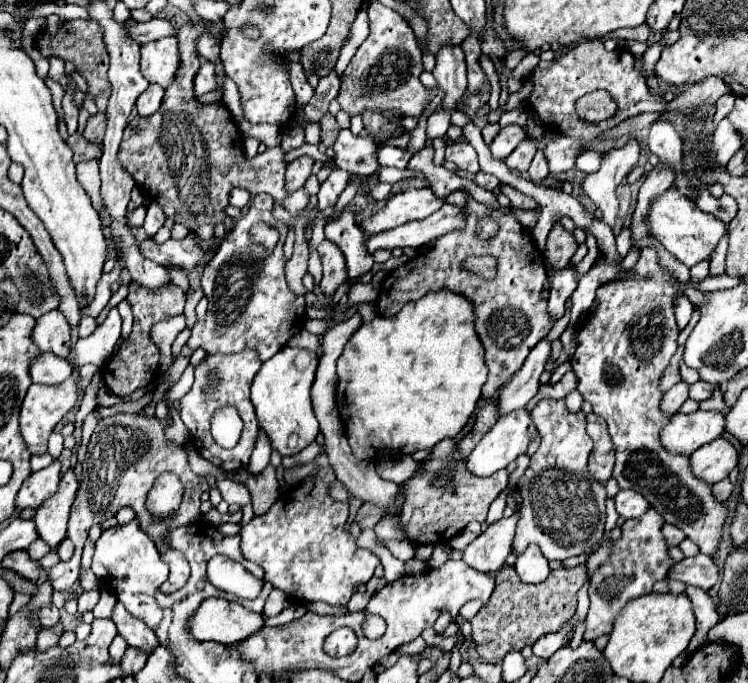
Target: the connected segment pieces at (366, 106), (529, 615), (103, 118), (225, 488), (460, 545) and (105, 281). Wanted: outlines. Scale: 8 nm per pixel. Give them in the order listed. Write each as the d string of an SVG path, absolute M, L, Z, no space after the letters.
M371 1L367 13L371 33L347 65L341 77L337 101L341 109L349 115L361 115L363 111L381 113L393 109L403 117L419 117L425 107L435 99L437 89L427 89L419 81L421 49L415 41L413 29L399 13L381 5L379 1Z
M505 565L495 579L499 581L495 593L491 595L489 603L483 605L481 611L471 619L477 653L487 663L501 663L509 651L521 651L525 645L533 645L537 637L557 631L575 615L577 591L589 577L585 565L579 565L573 569L551 571L547 581L539 585L527 585L517 577L513 567Z
M97 113L87 121L87 127L83 131L83 137L87 137L93 143L101 143L107 129L107 113Z
M223 479L223 481L217 482L217 489L220 491L222 499L225 499L229 505L239 505L239 507L251 505L249 489L243 483L235 483L231 479Z
M465 529L463 533L459 533L457 537L453 537L453 539L451 539L451 545L453 545L453 549L461 549L461 551L463 551L463 549L473 541L473 539L475 539L475 535L473 535L471 531L467 531L467 529Z
M117 262L111 272L104 273L102 275L101 279L99 280L99 283L97 283L96 294L93 301L91 302L89 307L82 309L81 316L89 315L95 318L99 316L99 313L101 313L101 311L105 308L112 295L111 285L114 282L120 280L120 274L121 267Z

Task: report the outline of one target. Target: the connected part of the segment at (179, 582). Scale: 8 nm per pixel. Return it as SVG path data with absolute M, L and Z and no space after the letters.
M161 547L161 559L169 565L169 579L159 587L163 593L173 593L181 589L189 579L189 563L179 551Z

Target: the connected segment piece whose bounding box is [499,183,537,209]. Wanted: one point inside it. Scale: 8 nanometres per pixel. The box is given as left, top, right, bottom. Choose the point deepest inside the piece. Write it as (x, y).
(517, 199)

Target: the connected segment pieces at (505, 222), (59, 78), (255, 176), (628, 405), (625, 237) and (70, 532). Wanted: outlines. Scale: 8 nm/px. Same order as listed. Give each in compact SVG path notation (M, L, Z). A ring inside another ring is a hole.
M471 197L465 205L471 209L471 221L467 221L467 227L447 233L447 237L441 237L427 255L417 255L391 271L381 285L377 311L383 317L397 315L411 299L421 299L425 293L439 291L443 287L469 297L475 303L475 329L485 347L485 361L489 367L489 377L483 385L483 397L491 399L497 395L499 387L503 387L521 369L529 351L551 331L555 319L549 315L547 299L543 297L547 281L545 259L533 243L529 229L525 229L511 213L481 205ZM483 217L493 217L499 223L499 233L493 239L481 239L477 235L477 223ZM471 255L497 257L497 275L493 279L485 279L463 269L463 261Z
M49 57L49 65L51 65L51 69L49 69L49 77L51 79L55 79L57 83L61 83L63 87L67 87L67 81L69 81L69 77L65 77L65 69L63 69L63 59L59 59L59 57Z
M209 21L203 23L185 23L179 27L179 51L183 69L179 69L179 77L175 77L175 85L165 89L163 105L159 113L153 117L133 117L123 133L121 149L117 159L135 179L143 193L149 195L151 201L161 205L167 217L175 223L181 223L195 231L199 225L209 223L215 225L219 221L227 221L223 209L229 205L227 197L233 187L247 189L251 194L267 193L274 199L272 214L275 219L283 221L295 231L295 247L293 257L285 266L285 277L289 288L295 295L304 296L305 289L302 278L307 273L309 249L303 237L305 223L309 213L317 207L317 197L309 199L309 205L297 215L291 217L282 206L282 201L288 196L285 187L285 172L287 164L281 147L267 149L256 155L256 161L245 157L243 149L243 133L239 131L233 115L223 103L199 103L193 95L193 79L195 71L199 71L199 53L197 39L207 29ZM258 158L261 160L259 161Z
M643 247L639 261L633 269L627 271L625 279L615 279L597 289L597 307L593 315L583 323L583 327L577 333L577 351L571 359L573 371L579 377L579 391L593 405L593 413L601 415L607 425L611 439L615 443L617 461L613 469L613 477L619 483L619 489L633 489L637 493L643 493L651 507L655 507L663 519L671 525L677 525L693 543L699 545L701 553L713 557L719 551L719 543L723 541L723 527L729 513L727 503L721 503L713 497L711 485L701 481L691 471L691 459L689 455L677 455L667 451L661 445L661 429L671 421L673 415L661 411L661 399L663 391L659 389L659 381L669 367L671 357L677 351L677 337L679 327L675 323L675 311L673 301L681 293L679 281L673 273L663 269L659 265L659 255L655 247Z
M623 229L615 241L615 247L617 247L617 255L623 259L631 247L631 231L629 229Z
M119 413L113 417L105 417L97 423L91 435L91 441L87 445L81 481L79 481L75 501L71 505L71 515L67 525L67 537L73 541L75 553L67 563L57 563L47 573L47 579L53 583L55 591L69 591L77 583L79 561L81 561L81 553L83 553L83 545L87 541L89 529L97 523L103 523L115 517L115 513L125 505L131 505L135 509L139 521L143 521L143 529L147 529L147 533L151 533L153 539L161 539L161 533L169 527L189 525L198 521L202 515L200 497L203 491L207 491L207 479L201 475L195 475L189 469L187 453L183 451L183 447L177 447L165 439L163 429L169 423L171 423L171 415L165 421L159 421L157 417L145 417L141 413L135 413L135 415ZM163 473L175 473L181 479L183 501L178 513L173 517L153 519L151 511L147 509L147 495L151 487L155 485L157 477Z

